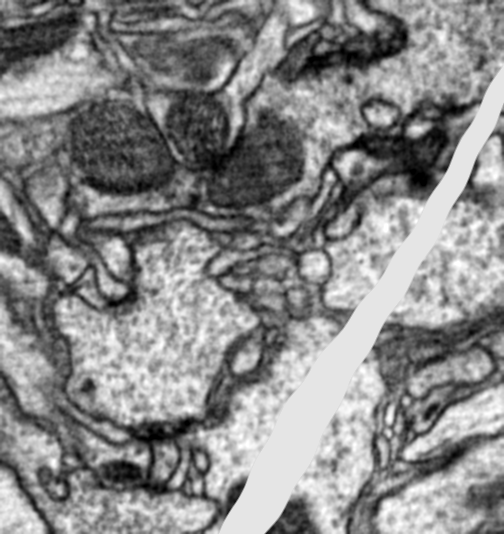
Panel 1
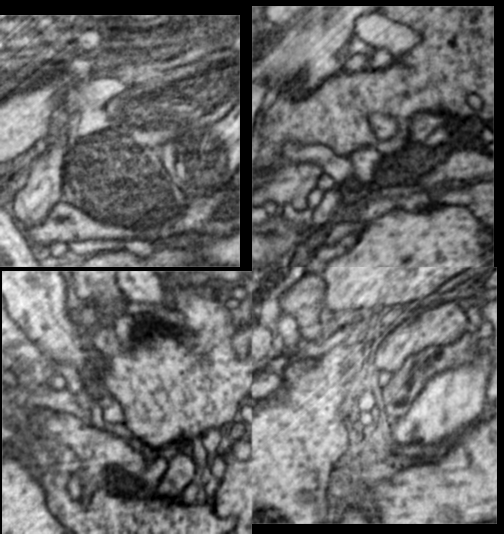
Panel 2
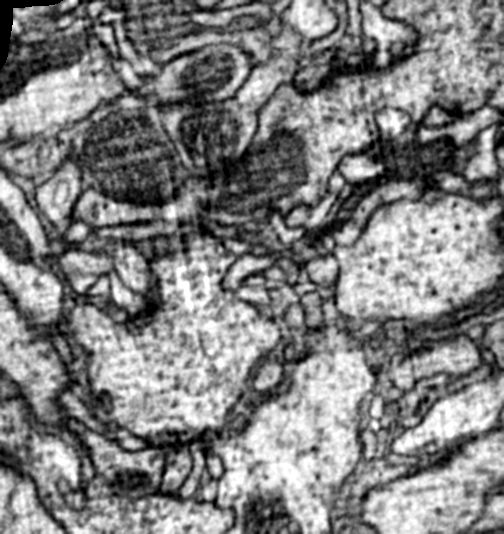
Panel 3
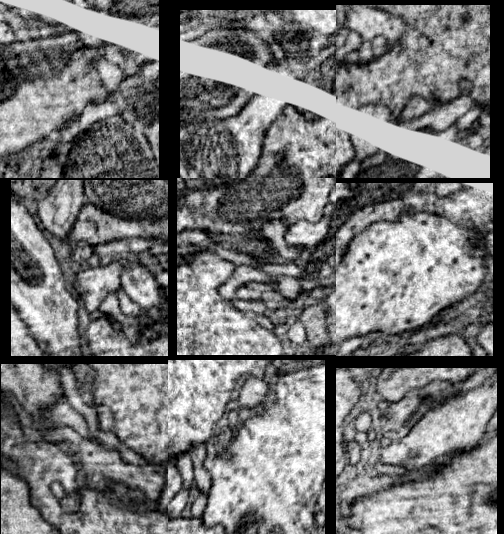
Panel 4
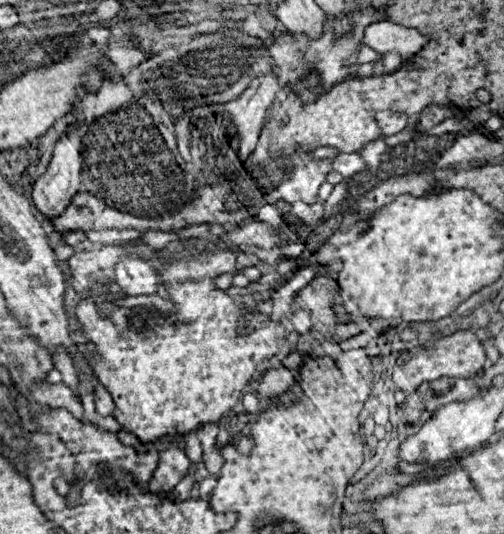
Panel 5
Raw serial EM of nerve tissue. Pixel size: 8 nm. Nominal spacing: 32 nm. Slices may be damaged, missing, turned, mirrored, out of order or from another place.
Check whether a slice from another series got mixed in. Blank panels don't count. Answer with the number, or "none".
none

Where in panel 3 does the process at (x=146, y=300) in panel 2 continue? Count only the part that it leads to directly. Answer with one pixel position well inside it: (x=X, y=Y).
(x=135, y=271)

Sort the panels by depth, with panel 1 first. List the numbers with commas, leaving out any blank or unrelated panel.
1, 3, 4, 5, 2

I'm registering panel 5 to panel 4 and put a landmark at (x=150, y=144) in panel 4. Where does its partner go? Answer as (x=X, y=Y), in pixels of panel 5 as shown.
(x=174, y=135)

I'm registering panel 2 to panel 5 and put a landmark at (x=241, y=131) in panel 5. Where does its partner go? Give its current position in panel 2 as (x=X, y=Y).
(x=229, y=144)

